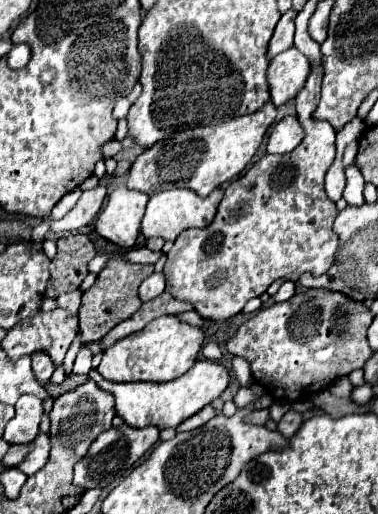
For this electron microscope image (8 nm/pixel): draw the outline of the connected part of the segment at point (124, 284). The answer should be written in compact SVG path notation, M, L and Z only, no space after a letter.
M110 259L106 263L96 283L82 295L82 307L80 307L78 319L80 319L80 331L82 331L84 345L88 341L98 341L114 325L128 319L140 309L142 303L138 299L138 287L148 275L152 275L152 271L154 271L154 265L134 265L134 263L124 263L122 259Z

